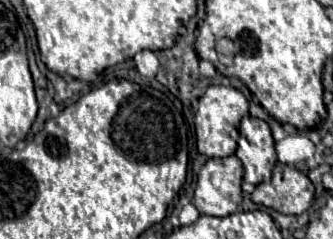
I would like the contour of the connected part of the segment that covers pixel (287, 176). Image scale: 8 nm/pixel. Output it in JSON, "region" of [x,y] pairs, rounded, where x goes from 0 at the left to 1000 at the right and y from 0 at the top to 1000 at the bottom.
{"region":[[[829,682],[811,766],[769,774],[751,816],[763,849],[859,900],[913,891],[943,841],[937,757],[889,699]]]}

